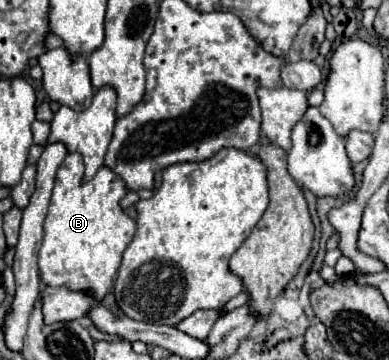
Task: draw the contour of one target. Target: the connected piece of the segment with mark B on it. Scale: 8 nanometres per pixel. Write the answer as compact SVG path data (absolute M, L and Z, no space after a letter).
M67 154L57 170L45 218L45 238L39 250L39 276L45 286L65 286L101 302L113 290L113 278L121 266L121 256L135 236L135 220L119 206L127 188L115 172L103 166L93 180L83 184L81 178L83 158L79 154Z

